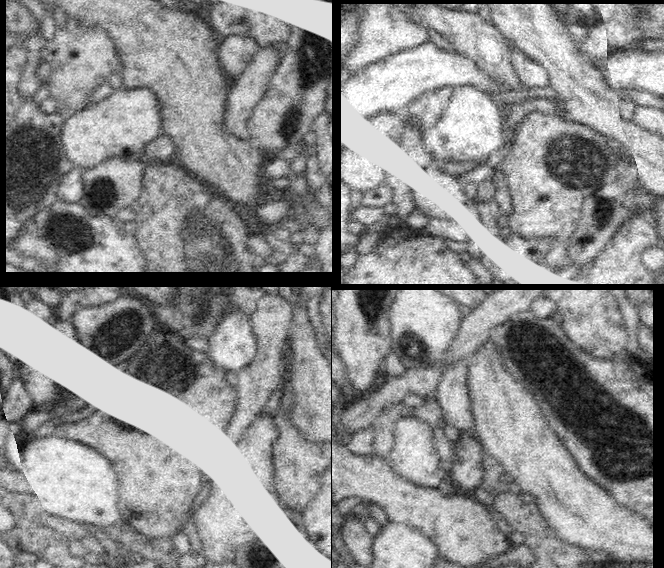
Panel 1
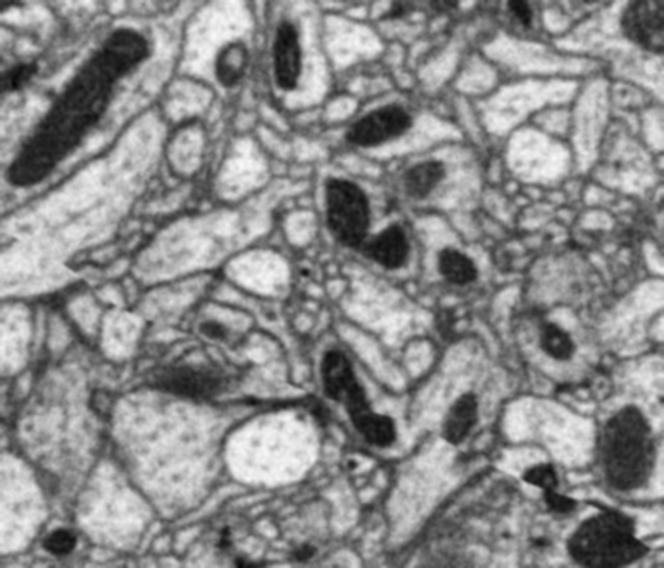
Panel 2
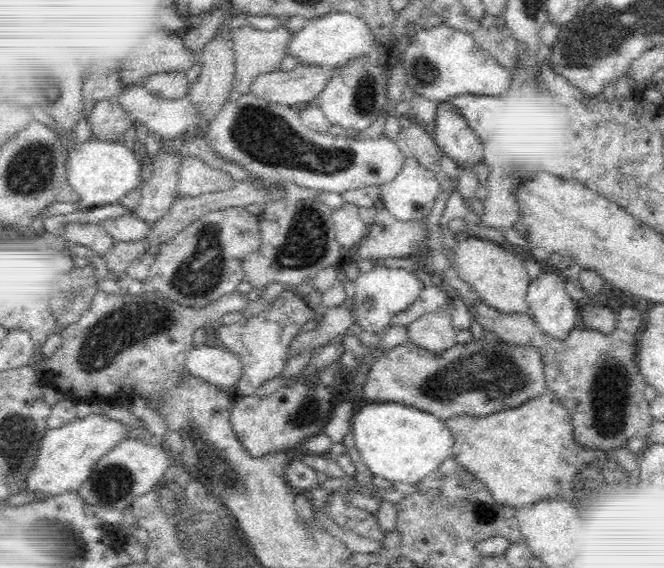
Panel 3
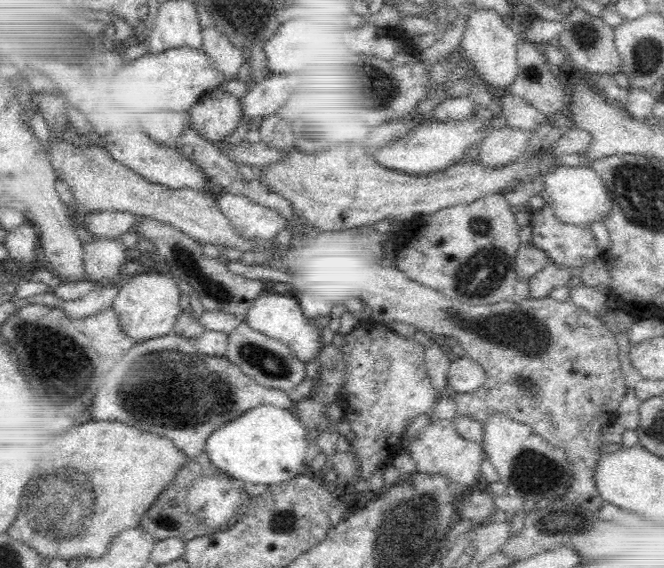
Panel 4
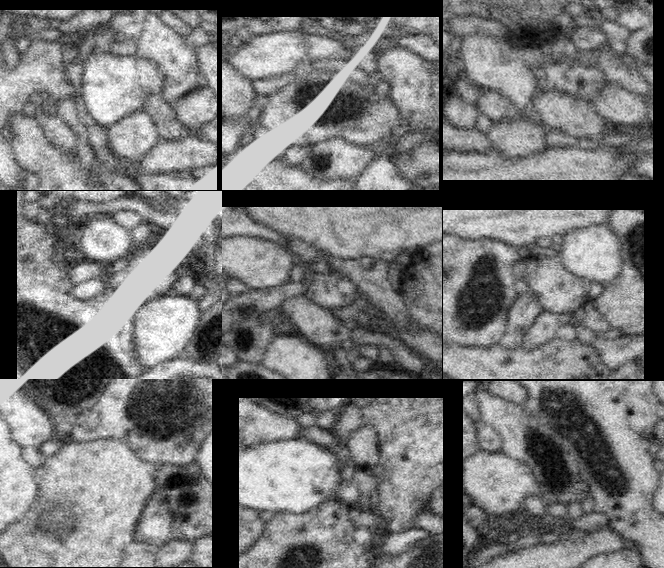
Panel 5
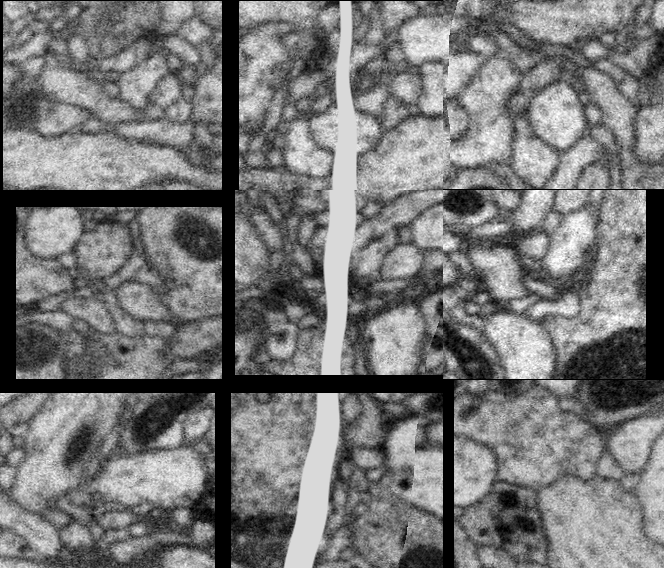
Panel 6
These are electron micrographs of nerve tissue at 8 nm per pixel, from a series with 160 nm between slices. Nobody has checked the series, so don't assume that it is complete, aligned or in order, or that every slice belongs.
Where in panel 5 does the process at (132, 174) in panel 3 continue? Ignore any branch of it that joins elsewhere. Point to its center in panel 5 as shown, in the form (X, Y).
(591, 251)

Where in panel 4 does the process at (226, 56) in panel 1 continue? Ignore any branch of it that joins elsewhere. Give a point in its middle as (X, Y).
(463, 375)

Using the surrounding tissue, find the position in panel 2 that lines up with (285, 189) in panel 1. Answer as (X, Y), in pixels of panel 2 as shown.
(380, 493)

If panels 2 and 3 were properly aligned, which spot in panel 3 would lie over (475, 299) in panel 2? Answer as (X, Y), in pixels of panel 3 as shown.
(177, 305)

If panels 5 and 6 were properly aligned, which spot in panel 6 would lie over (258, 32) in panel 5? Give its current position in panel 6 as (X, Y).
(417, 7)

